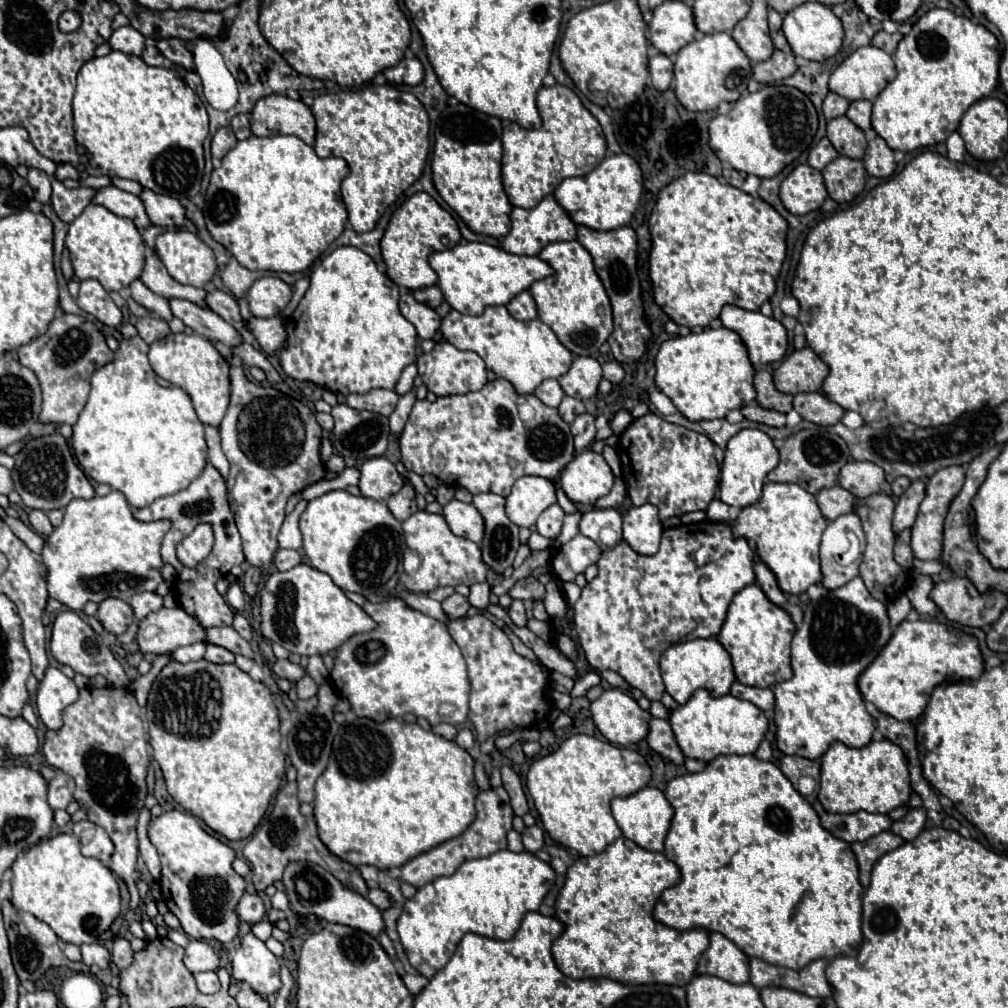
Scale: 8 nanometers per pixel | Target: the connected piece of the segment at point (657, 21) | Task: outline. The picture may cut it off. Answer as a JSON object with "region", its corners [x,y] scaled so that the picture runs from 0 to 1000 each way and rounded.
{"region":[[[657,1],[643,25],[645,41],[663,57],[669,57],[690,35],[687,7],[679,1]]]}

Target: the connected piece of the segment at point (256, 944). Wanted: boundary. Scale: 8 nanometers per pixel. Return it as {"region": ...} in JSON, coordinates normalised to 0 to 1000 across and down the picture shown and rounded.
{"region":[[[250,924],[240,930],[230,949],[230,967],[258,987],[272,987],[278,979],[278,953]]]}

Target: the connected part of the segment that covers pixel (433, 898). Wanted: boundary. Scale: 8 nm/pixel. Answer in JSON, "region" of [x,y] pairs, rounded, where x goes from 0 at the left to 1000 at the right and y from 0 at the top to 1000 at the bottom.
{"region":[[[498,842],[486,850],[460,854],[450,868],[435,870],[433,874],[417,880],[413,884],[413,888],[403,894],[401,904],[395,912],[397,934],[401,938],[407,957],[421,969],[429,971],[446,953],[456,932],[462,926],[474,926],[474,928],[480,928],[486,932],[508,932],[510,926],[514,924],[520,908],[524,904],[534,904],[540,888],[550,878],[550,872],[552,872],[550,862],[544,856],[540,856],[538,852],[534,852],[530,846],[526,846],[526,844],[508,846],[504,842]]]}

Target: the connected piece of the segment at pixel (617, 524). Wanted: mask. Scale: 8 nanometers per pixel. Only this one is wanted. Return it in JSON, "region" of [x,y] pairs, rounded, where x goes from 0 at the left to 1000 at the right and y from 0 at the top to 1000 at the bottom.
{"region":[[[589,503],[589,505],[581,507],[579,513],[577,513],[577,517],[575,517],[575,529],[581,531],[581,533],[585,533],[587,537],[591,537],[597,547],[603,545],[593,535],[595,525],[599,525],[599,523],[609,525],[613,529],[613,537],[617,537],[617,511],[611,505],[593,505],[593,503]]]}

